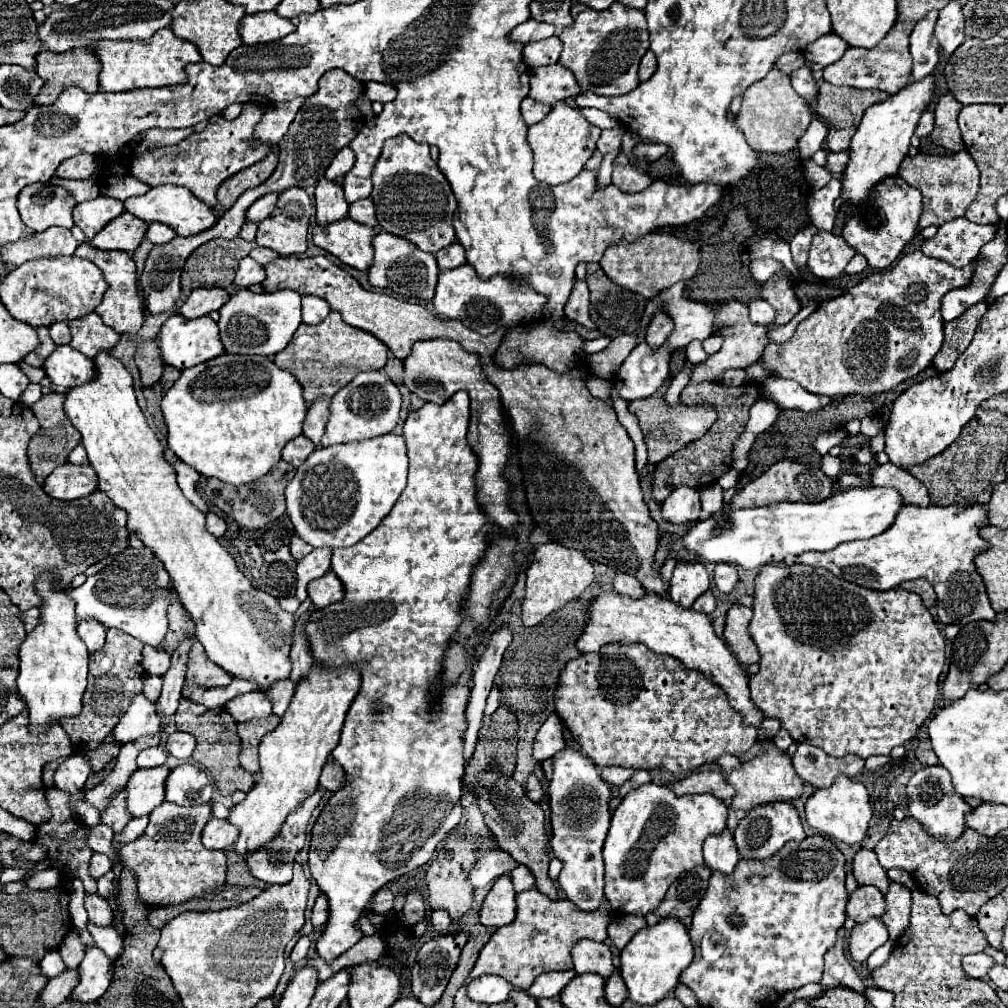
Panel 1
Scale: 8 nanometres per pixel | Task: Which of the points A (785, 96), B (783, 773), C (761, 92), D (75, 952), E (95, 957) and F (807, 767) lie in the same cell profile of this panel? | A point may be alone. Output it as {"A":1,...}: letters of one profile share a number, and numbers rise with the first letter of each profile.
{"A":1,"B":2,"C":1,"D":3,"E":4,"F":5}

